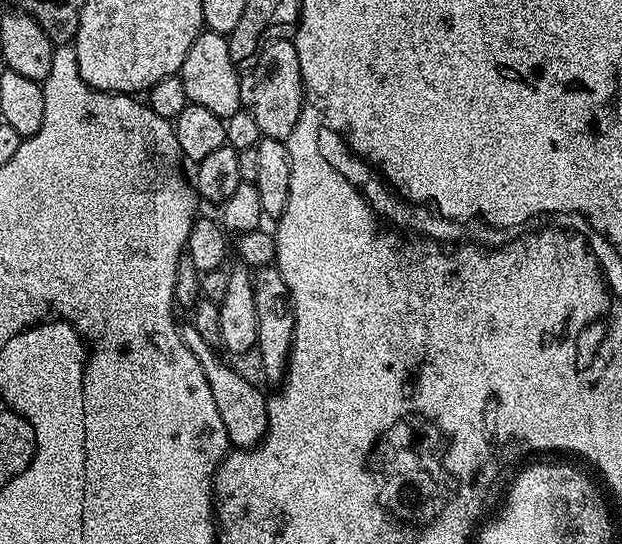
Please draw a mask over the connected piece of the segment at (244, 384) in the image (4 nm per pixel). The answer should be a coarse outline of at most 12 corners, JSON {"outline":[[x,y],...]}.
{"outline":[[189,324],[228,443],[250,448],[267,431],[267,399]]}

